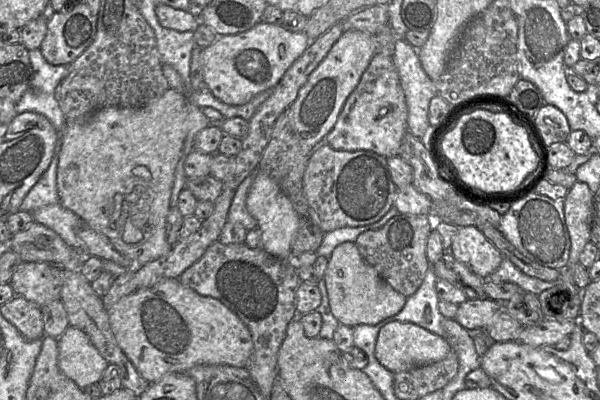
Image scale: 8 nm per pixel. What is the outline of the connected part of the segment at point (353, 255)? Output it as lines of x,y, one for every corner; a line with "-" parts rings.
344,242
333,250
325,270
324,281
332,314
340,324
352,328
363,324
376,325
398,314
407,300
365,262
353,242

